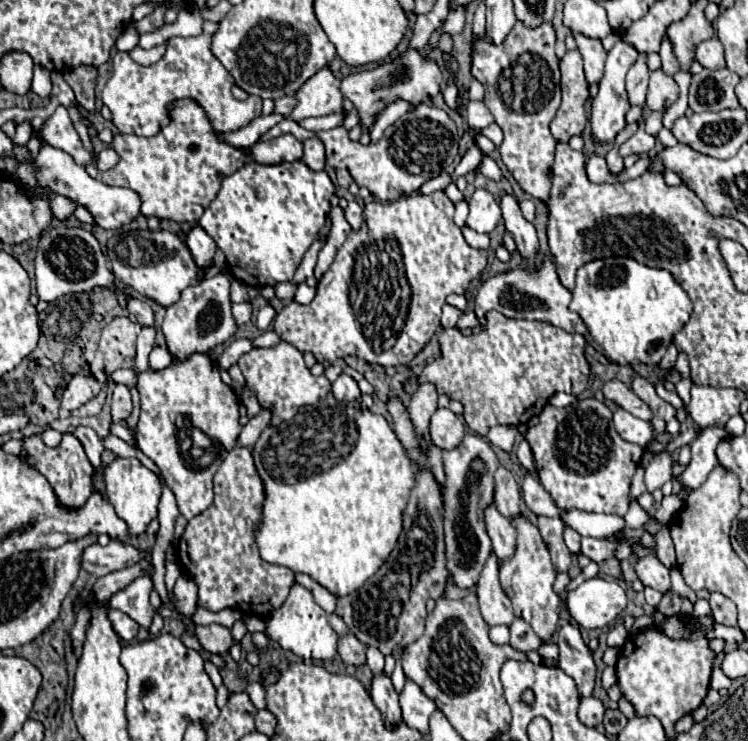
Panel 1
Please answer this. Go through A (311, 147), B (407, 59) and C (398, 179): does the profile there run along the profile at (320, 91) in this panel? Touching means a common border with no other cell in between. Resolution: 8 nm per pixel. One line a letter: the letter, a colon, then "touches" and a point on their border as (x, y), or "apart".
A: apart
B: touches (341, 90)
C: touches (293, 119)

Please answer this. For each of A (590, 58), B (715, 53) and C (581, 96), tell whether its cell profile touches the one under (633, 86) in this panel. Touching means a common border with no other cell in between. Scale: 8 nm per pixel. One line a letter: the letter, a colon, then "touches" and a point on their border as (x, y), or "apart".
A: apart
B: apart
C: apart

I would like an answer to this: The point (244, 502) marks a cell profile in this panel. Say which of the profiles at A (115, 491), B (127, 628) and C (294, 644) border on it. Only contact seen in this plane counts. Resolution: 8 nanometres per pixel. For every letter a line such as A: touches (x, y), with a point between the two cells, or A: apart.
A: apart
B: apart
C: touches (282, 603)

